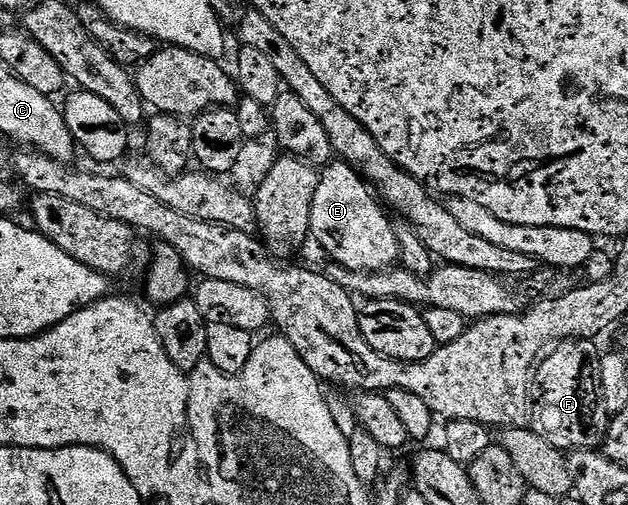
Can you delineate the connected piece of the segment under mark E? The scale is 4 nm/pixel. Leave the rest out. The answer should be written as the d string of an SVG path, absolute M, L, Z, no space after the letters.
M336 160L322 170L317 183L317 195L313 195L313 219L311 220L311 237L333 260L344 265L351 273L381 273L400 260L399 245L395 228L387 219L384 206L377 200L366 181L356 173L346 161Z

